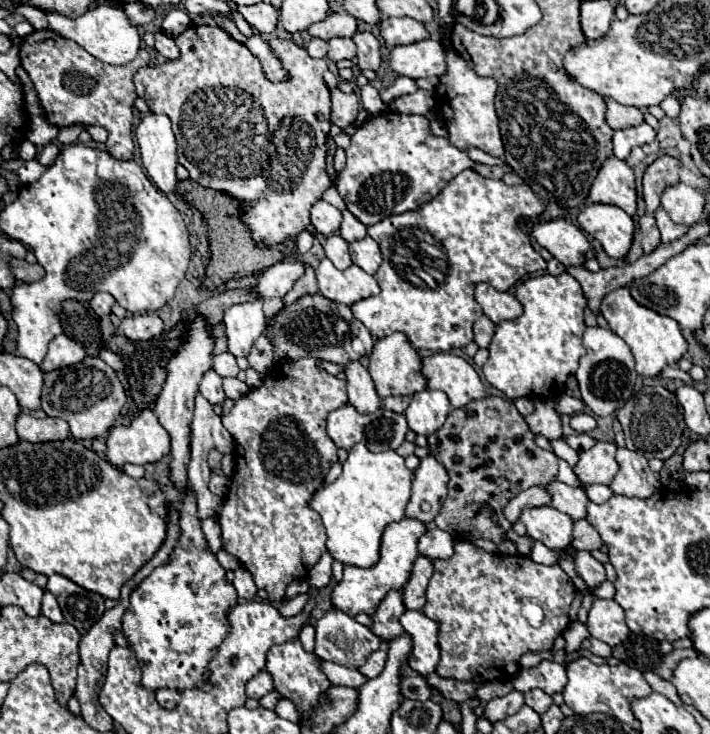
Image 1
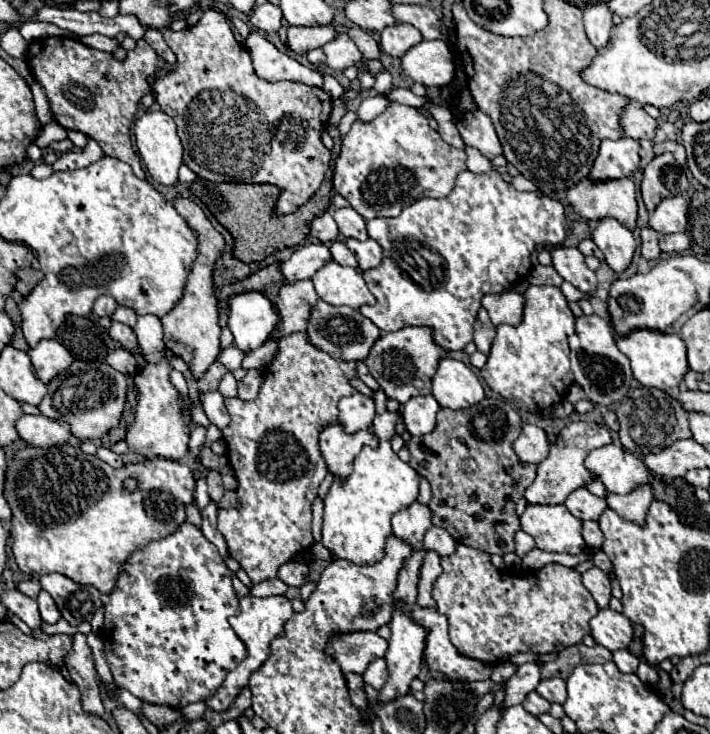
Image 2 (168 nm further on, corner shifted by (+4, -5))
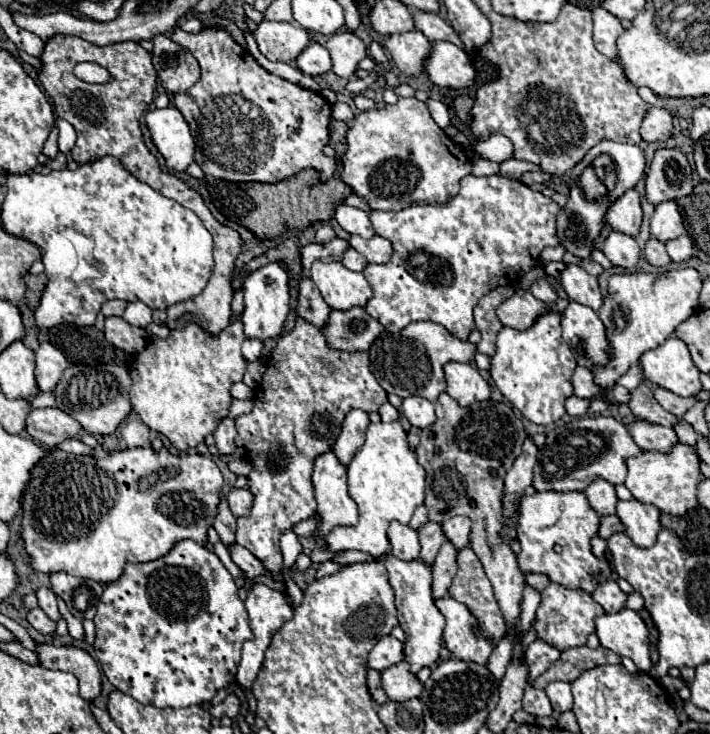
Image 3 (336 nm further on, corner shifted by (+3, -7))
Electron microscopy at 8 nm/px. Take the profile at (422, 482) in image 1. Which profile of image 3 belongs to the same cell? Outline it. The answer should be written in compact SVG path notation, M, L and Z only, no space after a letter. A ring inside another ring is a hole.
M393 521L387 537L391 541L391 553L401 559L401 561L413 561L419 555L419 539L417 539L417 531L411 529L409 525L401 525L399 521Z

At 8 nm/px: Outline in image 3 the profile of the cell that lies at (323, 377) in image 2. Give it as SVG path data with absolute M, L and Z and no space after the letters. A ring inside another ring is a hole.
M297 319L293 331L283 333L277 339L277 347L271 353L265 377L267 381L261 383L255 391L253 411L235 419L235 445L245 451L245 457L253 465L253 471L247 475L247 489L255 497L251 513L247 517L237 517L235 543L249 549L267 571L281 571L281 535L285 531L291 531L293 525L297 525L299 521L313 517L317 511L315 489L311 483L315 457L335 445L343 417L351 409L363 409L367 413L373 413L379 409L381 403L387 401L387 393L369 371L367 353L339 353L329 349L321 329L303 319Z

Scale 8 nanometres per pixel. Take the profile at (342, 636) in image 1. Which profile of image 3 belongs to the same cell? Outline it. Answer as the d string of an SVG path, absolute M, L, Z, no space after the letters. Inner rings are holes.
M387 635L387 637L381 637L375 643L375 647L371 649L369 659L367 659L367 669L383 671L383 669L399 663L401 659L403 659L403 643L397 641L395 637Z

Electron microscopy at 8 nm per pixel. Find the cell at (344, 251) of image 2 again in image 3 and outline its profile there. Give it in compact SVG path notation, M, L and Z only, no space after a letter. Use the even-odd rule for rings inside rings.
M347 249L341 263L343 263L347 269L351 269L351 271L363 271L365 265L367 265L367 259L365 259L361 253L357 253L355 249Z

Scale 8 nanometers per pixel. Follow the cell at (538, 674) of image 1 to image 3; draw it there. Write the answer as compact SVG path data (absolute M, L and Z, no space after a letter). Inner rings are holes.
M553 681L545 687L545 693L551 701L551 707L559 713L569 711L573 707L573 695L571 695L571 687L565 681Z

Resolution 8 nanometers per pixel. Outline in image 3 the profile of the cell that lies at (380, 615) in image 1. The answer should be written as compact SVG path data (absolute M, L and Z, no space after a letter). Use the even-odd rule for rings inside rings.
M429 521L429 523L425 523L425 525L419 529L419 541L421 541L419 559L421 559L425 565L433 565L433 559L435 559L439 547L441 547L447 539L443 537L441 525Z

